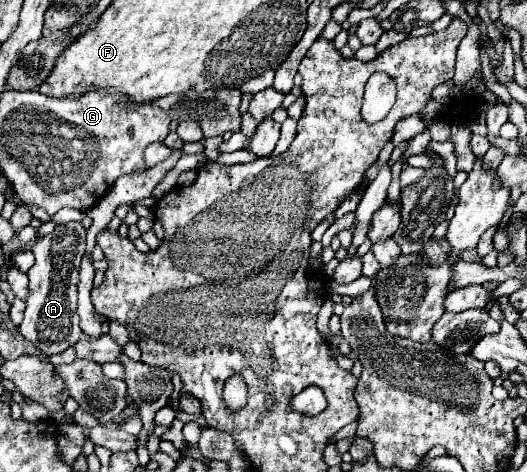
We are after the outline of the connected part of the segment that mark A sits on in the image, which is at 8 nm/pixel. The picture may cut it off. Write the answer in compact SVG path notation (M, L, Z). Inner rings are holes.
M68 222L58 224L54 232L38 238L36 244L32 244L30 248L36 262L28 270L32 292L26 298L26 312L24 322L20 326L20 334L48 356L64 352L68 346L76 344L76 340L82 336L80 318L76 312L76 286L84 244L86 244L86 228L82 226L82 222Z

